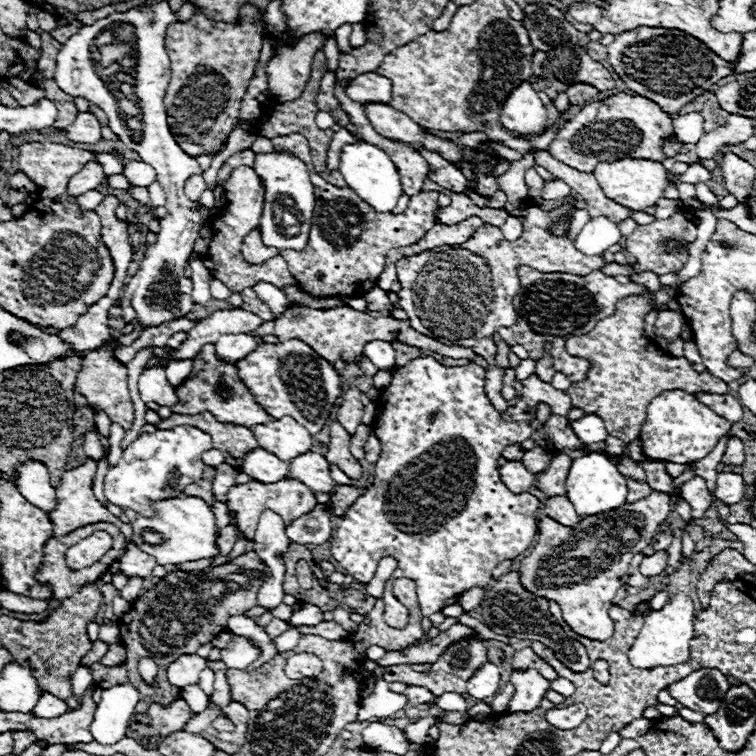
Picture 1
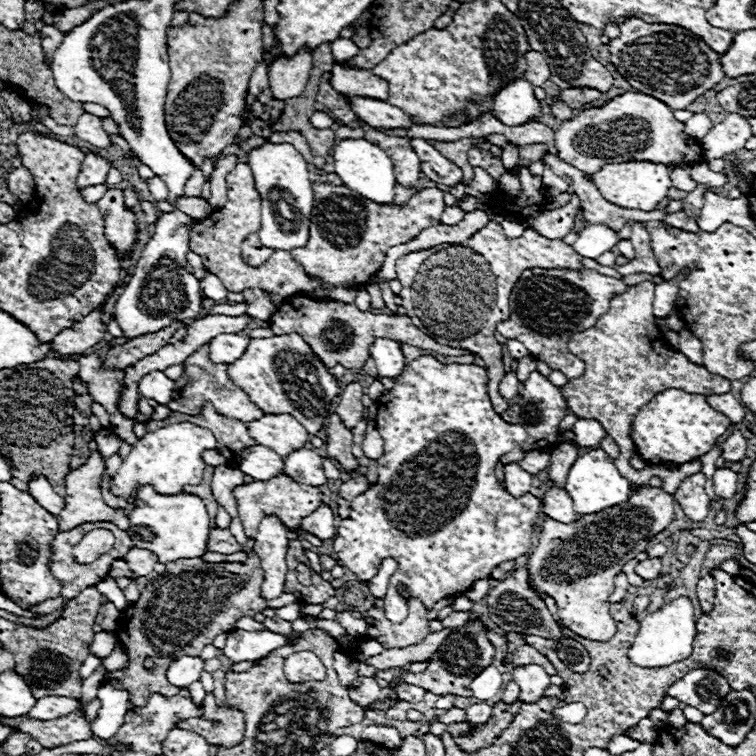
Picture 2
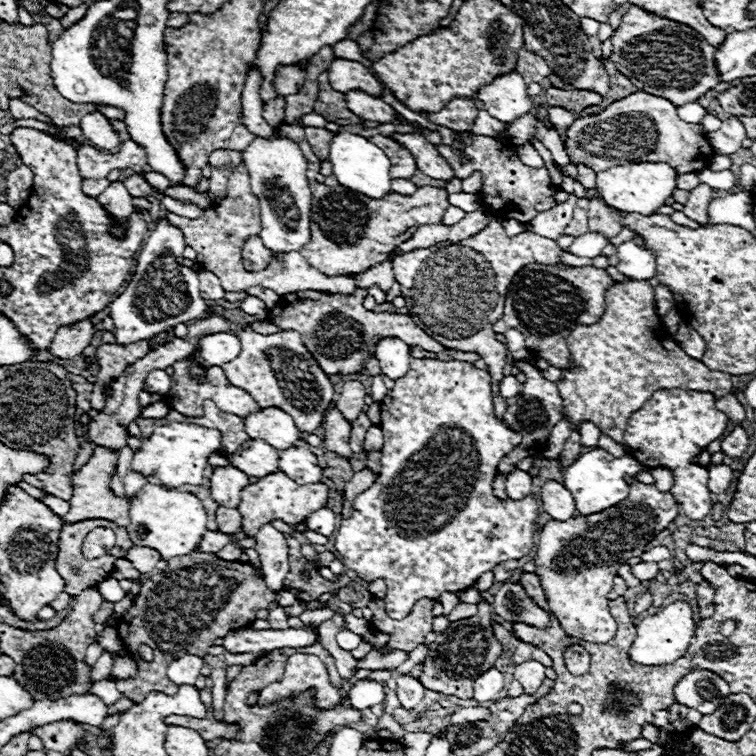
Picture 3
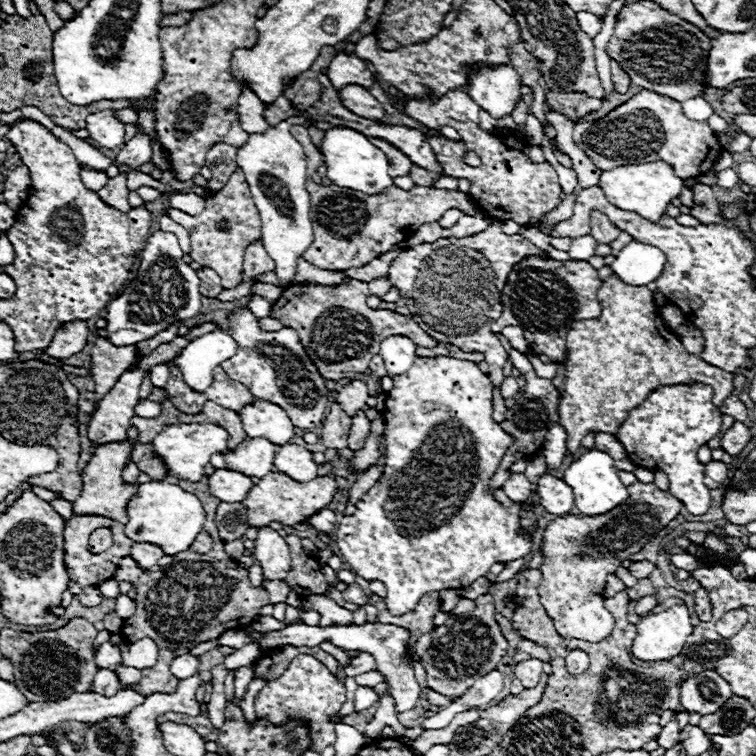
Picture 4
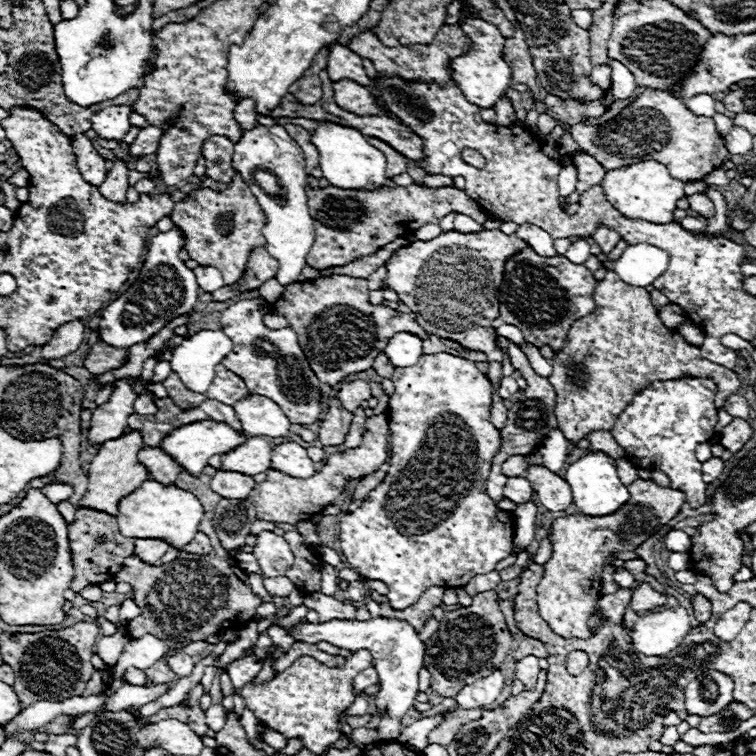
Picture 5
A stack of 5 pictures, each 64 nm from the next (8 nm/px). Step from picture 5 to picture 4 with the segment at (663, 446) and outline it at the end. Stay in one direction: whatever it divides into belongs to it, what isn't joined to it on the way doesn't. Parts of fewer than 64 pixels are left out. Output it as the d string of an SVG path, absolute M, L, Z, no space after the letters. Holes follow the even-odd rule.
M702 382L658 386L640 406L628 412L628 418L616 432L616 440L636 466L666 472L672 494L684 502L690 514L706 514L712 502L704 484L704 464L696 460L698 448L714 438L722 424L722 412L712 404L712 394L714 388Z

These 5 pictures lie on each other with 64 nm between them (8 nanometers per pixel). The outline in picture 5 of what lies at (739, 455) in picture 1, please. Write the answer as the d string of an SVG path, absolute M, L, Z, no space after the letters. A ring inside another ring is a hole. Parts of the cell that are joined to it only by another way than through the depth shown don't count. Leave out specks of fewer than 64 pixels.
M734 418L722 432L720 432L720 444L730 450L730 452L738 452L752 436L752 426L742 420L742 418Z

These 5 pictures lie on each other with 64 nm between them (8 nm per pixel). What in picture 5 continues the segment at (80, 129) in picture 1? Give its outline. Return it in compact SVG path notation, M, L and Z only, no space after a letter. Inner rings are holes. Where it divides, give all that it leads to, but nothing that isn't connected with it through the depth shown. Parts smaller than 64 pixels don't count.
M110 106L92 116L92 130L96 130L102 138L124 138L130 130L130 106Z

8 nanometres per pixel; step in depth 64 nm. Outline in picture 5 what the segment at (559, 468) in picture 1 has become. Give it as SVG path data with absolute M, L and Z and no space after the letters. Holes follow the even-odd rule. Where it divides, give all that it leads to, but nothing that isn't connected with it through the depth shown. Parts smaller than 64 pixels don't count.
M605 275L599 281L594 294L592 294L596 308L584 318L578 318L572 328L568 330L568 336L564 340L564 346L554 354L552 358L552 374L548 376L550 384L556 390L556 418L558 428L564 432L564 436L576 444L580 438L584 438L592 430L612 430L616 424L618 414L632 402L634 394L642 388L646 388L652 380L674 380L684 374L688 376L702 376L712 378L718 386L716 392L716 406L724 406L724 402L736 394L742 388L742 382L734 370L728 370L726 366L718 366L706 358L702 358L700 348L688 344L678 330L666 328L660 318L658 310L650 302L650 294L642 287L630 286L622 282L617 275Z

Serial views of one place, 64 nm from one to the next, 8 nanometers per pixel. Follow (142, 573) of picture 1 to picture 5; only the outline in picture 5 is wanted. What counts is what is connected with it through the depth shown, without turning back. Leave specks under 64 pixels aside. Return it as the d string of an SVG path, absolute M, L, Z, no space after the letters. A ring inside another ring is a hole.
M140 538L136 540L136 556L140 556L148 564L158 564L158 560L166 554L170 544L160 538Z

